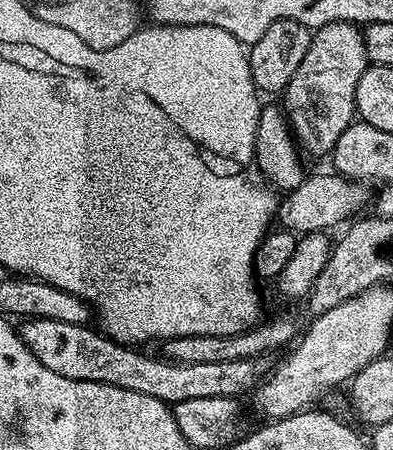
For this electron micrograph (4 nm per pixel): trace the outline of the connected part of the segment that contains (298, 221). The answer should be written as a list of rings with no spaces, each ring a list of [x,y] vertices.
[[[330,170],[318,172],[315,176],[307,175],[300,182],[300,186],[296,186],[291,192],[281,197],[276,217],[277,223],[279,225],[282,223],[288,231],[294,232],[293,234],[326,232],[337,224],[345,225],[347,221],[361,213],[358,211],[365,204],[367,207],[371,203],[372,196],[371,193],[366,193],[366,188],[365,183],[348,180]]]

